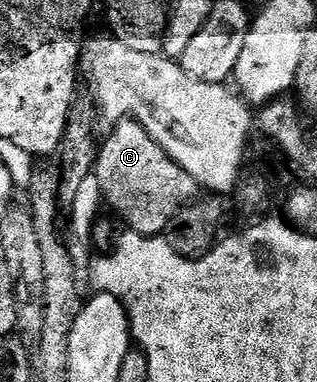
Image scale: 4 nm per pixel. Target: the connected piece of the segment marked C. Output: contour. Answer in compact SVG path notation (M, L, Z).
M123 119L115 121L112 133L108 136L108 141L101 143L96 157L95 178L100 183L102 200L105 205L108 204L128 223L127 227L133 232L143 236L160 236L167 233L169 224L179 212L192 203L198 196L198 185L194 178L178 166L162 150L158 144L136 120Z

